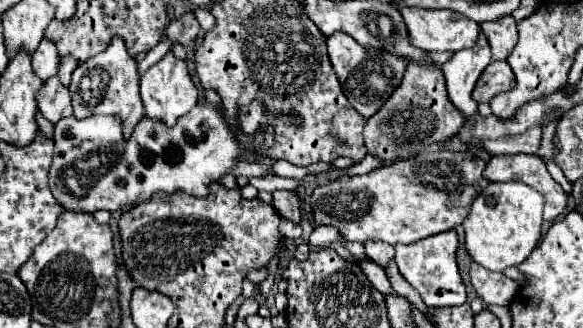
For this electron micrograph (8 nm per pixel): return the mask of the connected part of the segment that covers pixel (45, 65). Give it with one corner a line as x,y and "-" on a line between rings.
41,40
37,50
33,52
33,70
41,80
47,80
57,74
57,48
49,40

